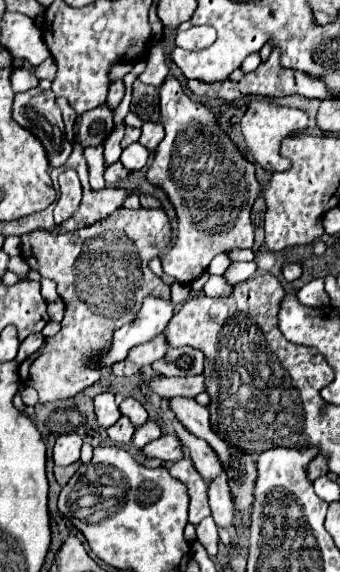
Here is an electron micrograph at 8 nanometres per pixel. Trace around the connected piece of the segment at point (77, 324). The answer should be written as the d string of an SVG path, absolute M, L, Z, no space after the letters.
M122 208L90 228L66 233L34 230L20 237L21 253L30 268L36 268L44 278L54 280L56 292L66 304L60 332L44 340L36 360L30 364L30 376L22 378L26 385L38 392L42 404L72 398L98 382L100 372L86 368L86 364L82 366L82 360L86 360L90 352L106 348L112 332L124 322L134 320L146 296L170 298L170 286L148 268L150 258L166 252L170 236L172 228L164 210Z

